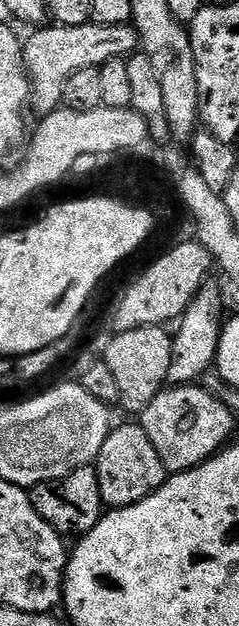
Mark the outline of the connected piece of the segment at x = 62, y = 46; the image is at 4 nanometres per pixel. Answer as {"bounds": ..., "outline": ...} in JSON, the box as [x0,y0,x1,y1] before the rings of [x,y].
{"bounds":[22,21,139,116],"outline":[[[89,21],[79,26],[46,24],[25,39],[22,55],[30,75],[33,109],[45,116],[62,106],[62,93],[72,76],[84,68],[98,68],[113,58],[126,58],[139,49],[138,31],[133,25],[101,26]]]}

